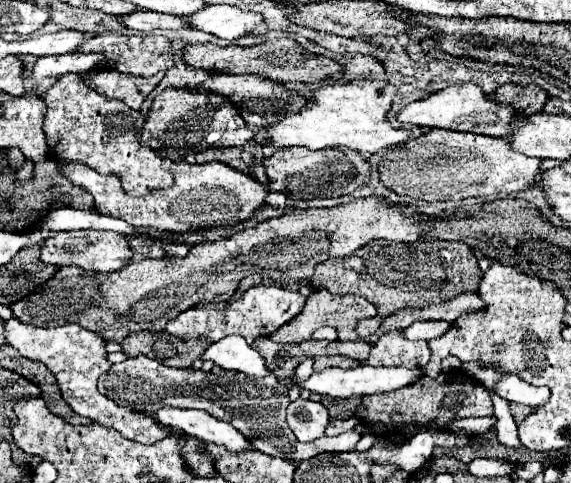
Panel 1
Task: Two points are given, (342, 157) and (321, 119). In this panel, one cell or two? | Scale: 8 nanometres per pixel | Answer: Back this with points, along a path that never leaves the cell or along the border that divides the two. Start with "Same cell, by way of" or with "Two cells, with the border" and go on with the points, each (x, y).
Two cells, with the border (279, 149), (292, 146), (306, 147), (310, 150), (346, 147), (357, 150), (368, 159)

